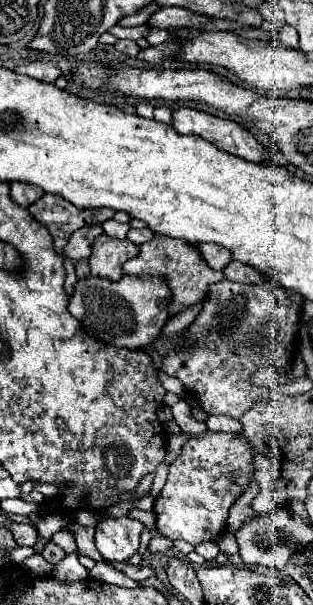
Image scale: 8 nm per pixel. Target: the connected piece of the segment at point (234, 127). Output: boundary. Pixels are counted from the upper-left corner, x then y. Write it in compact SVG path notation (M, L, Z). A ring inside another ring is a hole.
M183 106L173 112L171 126L179 134L197 134L213 142L217 148L233 156L239 156L243 160L249 160L249 162L269 160L269 150L263 148L245 126L233 120L225 120L225 118ZM259 148L261 148L261 154L259 154Z

